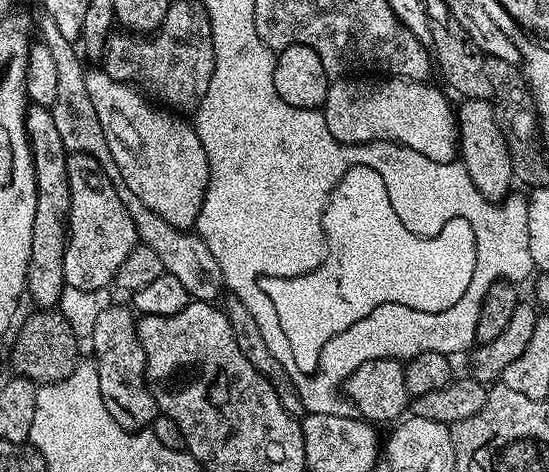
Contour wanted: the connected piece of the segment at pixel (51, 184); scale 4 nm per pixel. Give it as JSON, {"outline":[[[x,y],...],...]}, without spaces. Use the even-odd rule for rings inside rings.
{"outline":[[[29,104],[26,115],[26,135],[28,146],[32,152],[34,163],[34,179],[36,180],[36,210],[34,211],[34,235],[30,239],[30,259],[28,260],[28,284],[26,286],[27,296],[32,296],[33,306],[48,311],[60,301],[60,296],[66,293],[64,283],[64,272],[62,271],[62,259],[66,253],[68,242],[68,208],[70,207],[70,189],[68,187],[68,158],[70,156],[64,148],[58,127],[54,123],[54,115],[47,105]]]}

